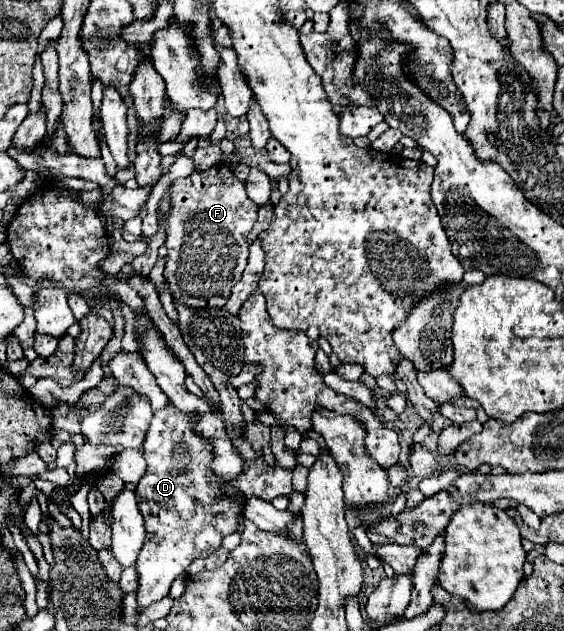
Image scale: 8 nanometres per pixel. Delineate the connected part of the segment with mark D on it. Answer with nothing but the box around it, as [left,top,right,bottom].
[136,406,242,612]

